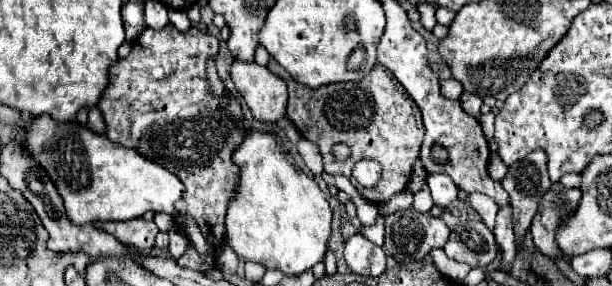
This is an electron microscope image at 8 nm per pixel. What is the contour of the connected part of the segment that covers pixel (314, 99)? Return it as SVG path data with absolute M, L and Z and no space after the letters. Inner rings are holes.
M272 58L268 68L288 84L288 118L298 128L302 138L314 142L320 148L324 170L328 174L340 172L348 176L362 198L374 204L384 204L394 194L406 188L412 178L412 166L420 156L424 124L416 102L408 96L408 92L404 92L404 86L386 68L380 68L380 64L376 64L376 68L360 82L340 82L318 90L296 84L292 76L288 76L288 72L284 72L284 68L280 68L280 64L276 64L276 60ZM336 142L344 142L352 148L352 156L346 162L334 164L332 146ZM362 158L372 158L382 164L382 178L374 188L364 188L352 178L352 166Z

